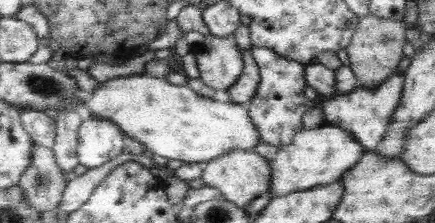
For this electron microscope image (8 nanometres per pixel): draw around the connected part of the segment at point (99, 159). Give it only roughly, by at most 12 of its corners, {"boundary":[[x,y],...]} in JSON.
{"boundary":[[115,121],[82,122],[78,159],[97,168],[126,151]]}

